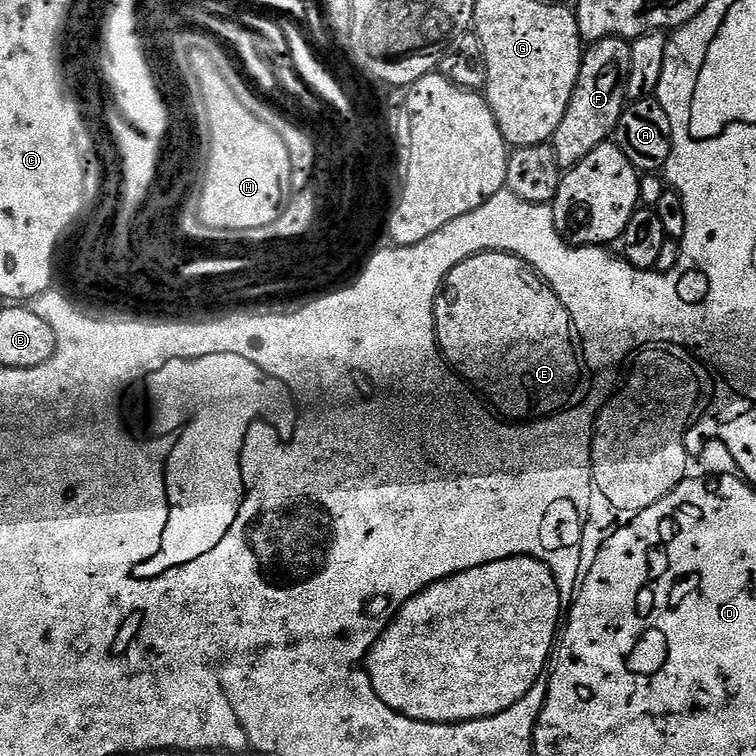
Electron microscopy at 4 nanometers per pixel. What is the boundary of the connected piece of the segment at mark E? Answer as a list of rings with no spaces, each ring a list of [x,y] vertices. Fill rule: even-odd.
[[[479,252],[466,258],[466,262],[458,262],[436,296],[434,322],[440,355],[448,362],[468,360],[467,387],[477,397],[485,396],[487,407],[497,417],[508,422],[542,420],[588,399],[590,384],[570,314],[566,306],[562,306],[558,294],[554,294],[539,272],[522,258],[508,252]],[[452,308],[468,312],[468,320],[460,320]]]

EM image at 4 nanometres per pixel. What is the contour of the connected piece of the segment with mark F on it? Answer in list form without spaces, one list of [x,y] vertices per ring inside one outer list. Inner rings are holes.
[[[617,36],[602,38],[583,49],[578,82],[574,86],[570,106],[566,106],[566,114],[562,114],[562,122],[558,122],[558,130],[554,130],[550,141],[561,169],[578,166],[578,162],[582,162],[590,150],[599,144],[609,143],[615,133],[618,118],[626,107],[631,49],[629,41]]]

